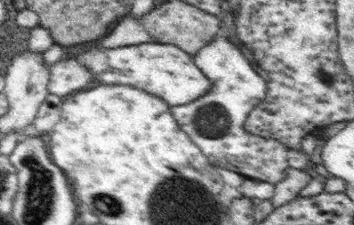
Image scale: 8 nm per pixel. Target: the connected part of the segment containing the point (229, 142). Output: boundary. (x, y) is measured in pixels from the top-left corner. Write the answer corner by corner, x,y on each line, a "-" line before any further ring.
220,34
193,55
193,61
207,75
211,89
193,103
171,108
171,114
183,132
213,166
272,184
285,179
289,169
289,150
275,139
261,139
244,128
247,117
261,104
268,91
265,79
251,66
252,58
243,53
239,45
229,41
227,36

